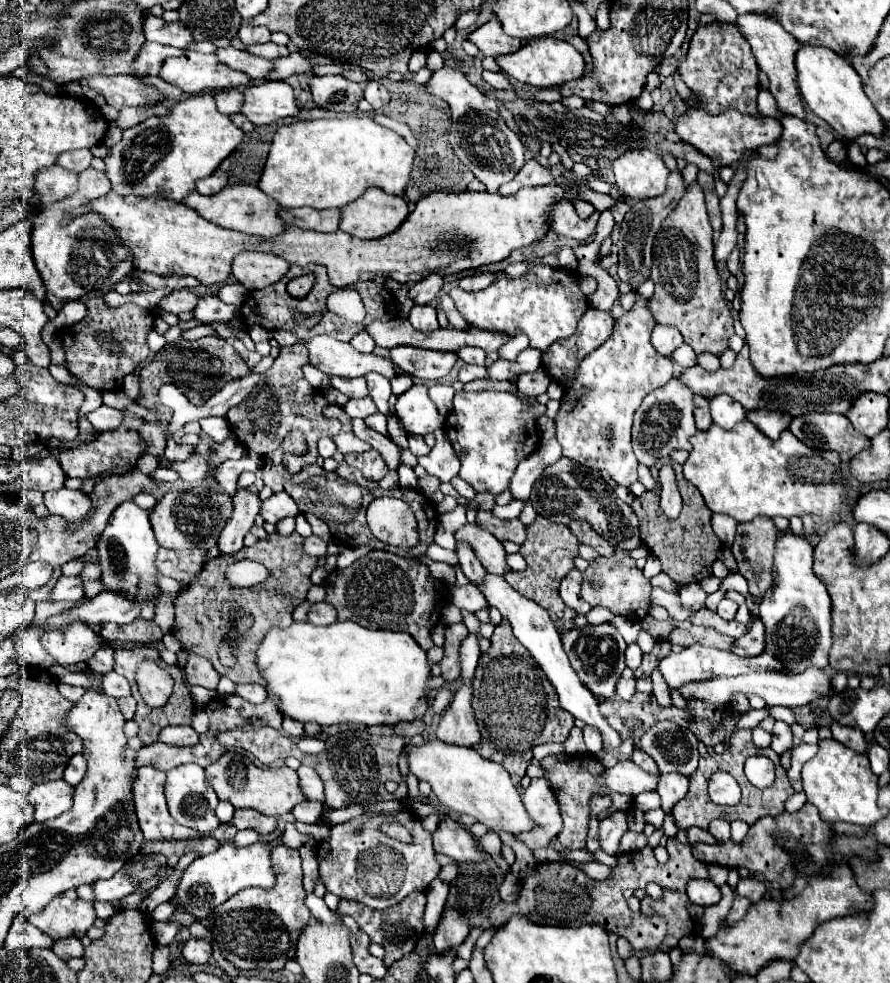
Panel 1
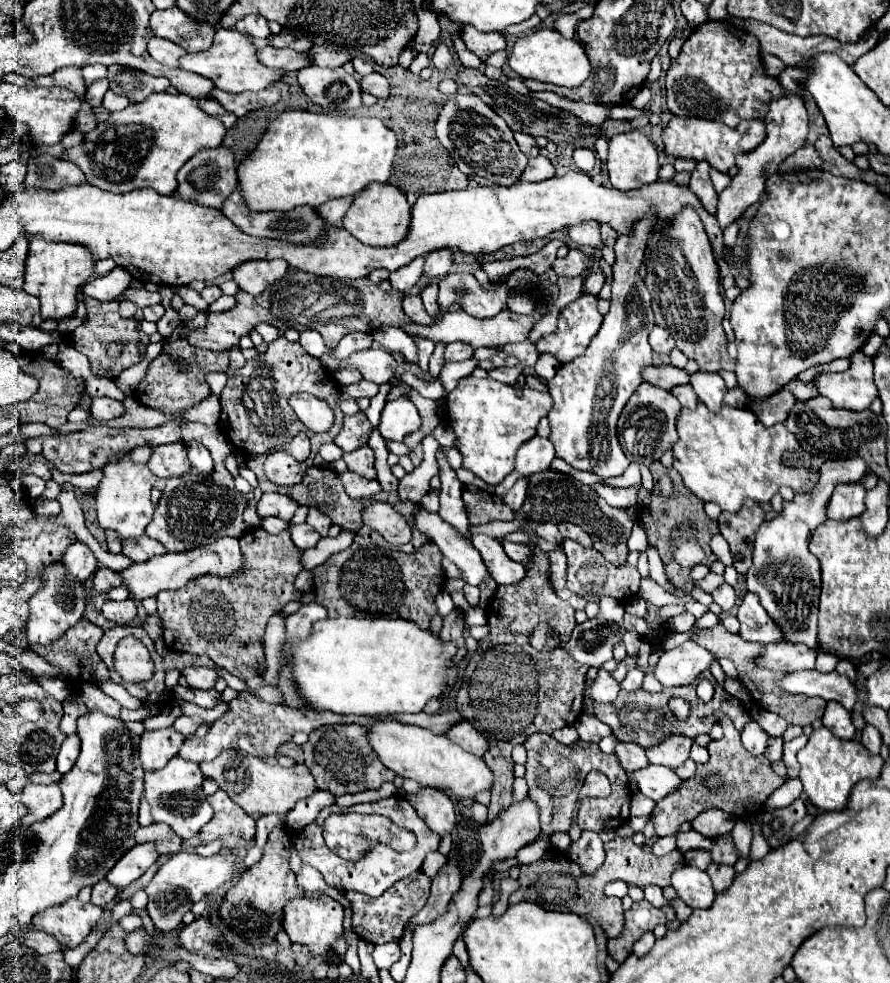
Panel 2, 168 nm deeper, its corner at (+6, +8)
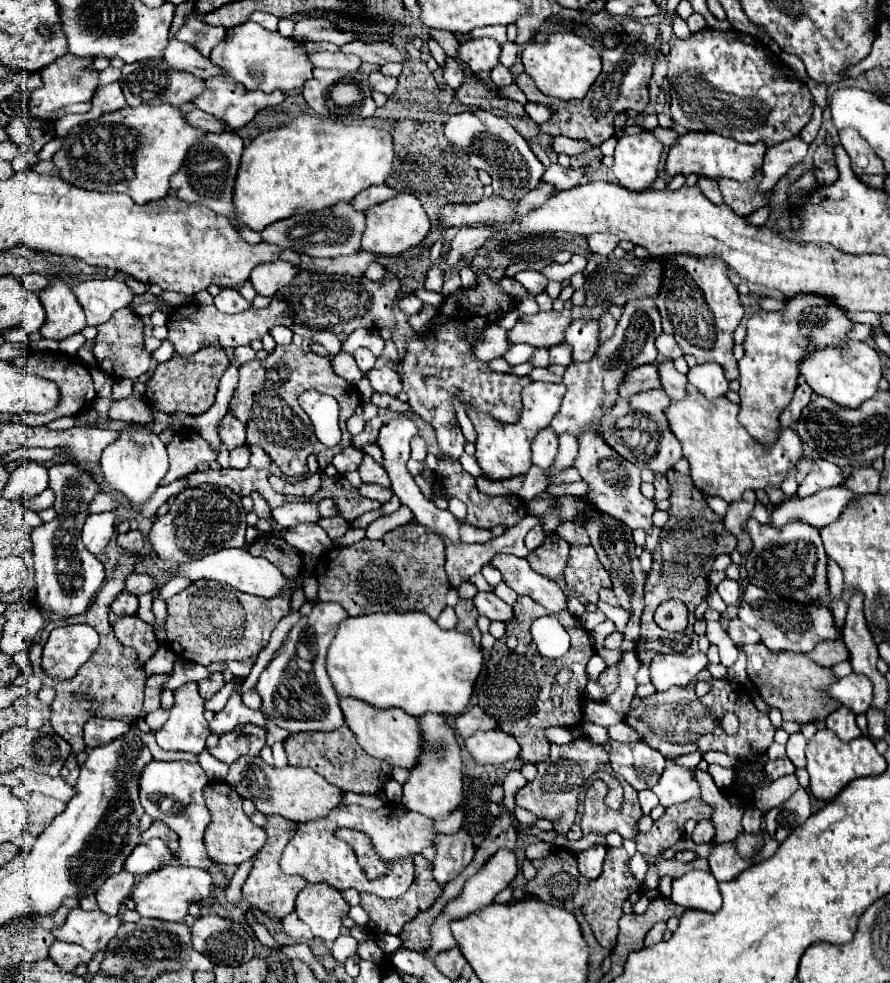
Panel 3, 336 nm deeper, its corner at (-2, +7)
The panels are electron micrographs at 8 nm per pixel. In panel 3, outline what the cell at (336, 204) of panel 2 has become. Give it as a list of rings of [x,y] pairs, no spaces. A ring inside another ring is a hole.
[[[383,184],[383,186],[371,186],[371,188],[363,190],[363,192],[359,192],[359,194],[351,200],[351,206],[353,206],[355,210],[365,212],[367,208],[371,208],[371,206],[375,206],[375,204],[379,204],[379,202],[389,200],[391,196],[395,196],[395,190],[389,188],[387,184]]]

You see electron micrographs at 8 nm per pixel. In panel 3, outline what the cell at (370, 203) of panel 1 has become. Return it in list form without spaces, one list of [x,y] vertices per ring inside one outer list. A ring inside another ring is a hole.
[[[399,192],[391,200],[371,206],[365,212],[365,218],[367,218],[367,226],[363,232],[361,248],[369,248],[371,252],[381,254],[381,256],[399,256],[399,254],[407,252],[407,248],[421,244],[431,228],[431,222],[427,218],[427,214],[423,212],[419,200],[407,192]]]

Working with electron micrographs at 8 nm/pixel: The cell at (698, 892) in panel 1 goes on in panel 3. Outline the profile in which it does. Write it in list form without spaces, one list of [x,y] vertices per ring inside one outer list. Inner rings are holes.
[[[695,870],[673,880],[671,900],[683,908],[695,908],[705,912],[719,912],[721,892],[711,872]]]

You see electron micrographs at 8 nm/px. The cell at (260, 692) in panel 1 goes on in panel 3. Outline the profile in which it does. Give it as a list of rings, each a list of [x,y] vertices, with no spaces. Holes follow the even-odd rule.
[[[315,604],[313,612],[309,616],[301,616],[301,620],[289,630],[285,642],[261,672],[257,692],[263,700],[263,710],[277,726],[295,734],[307,730],[331,730],[345,724],[339,696],[331,688],[331,680],[325,672],[327,646],[343,618],[347,618],[347,612],[341,604]]]

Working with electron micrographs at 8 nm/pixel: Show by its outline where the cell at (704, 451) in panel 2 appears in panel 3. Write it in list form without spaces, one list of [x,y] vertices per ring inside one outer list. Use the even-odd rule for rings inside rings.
[[[691,384],[687,390],[687,398],[679,402],[671,402],[671,406],[667,408],[667,420],[671,420],[671,430],[675,432],[675,436],[683,446],[683,458],[687,458],[687,462],[691,464],[691,480],[695,488],[701,490],[705,496],[719,496],[727,504],[737,502],[745,490],[759,490],[767,486],[779,488],[781,482],[787,478],[789,470],[793,466],[799,466],[799,462],[803,460],[803,442],[791,428],[783,428],[779,432],[777,442],[771,448],[767,448],[759,444],[755,438],[751,438],[749,432],[737,422],[737,412],[739,406],[729,402],[729,398],[721,396],[719,400],[713,402],[705,400],[703,394],[695,390]]]

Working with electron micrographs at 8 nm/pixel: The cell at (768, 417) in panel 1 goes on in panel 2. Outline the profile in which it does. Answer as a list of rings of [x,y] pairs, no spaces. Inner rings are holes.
[[[779,391],[777,395],[773,395],[765,401],[753,403],[751,409],[765,427],[771,427],[771,425],[783,423],[787,419],[787,415],[789,415],[791,407],[795,405],[795,401],[797,399],[791,395],[791,391]]]

